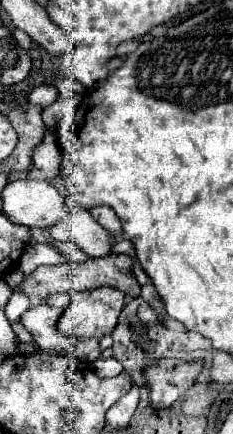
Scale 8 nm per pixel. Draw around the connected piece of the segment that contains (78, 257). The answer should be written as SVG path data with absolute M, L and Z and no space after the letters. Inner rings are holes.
M51 241L53 249L59 251L63 257L67 257L69 261L75 261L75 263L81 263L81 261L87 261L89 255L83 253L79 249L79 245L75 245L75 241Z

